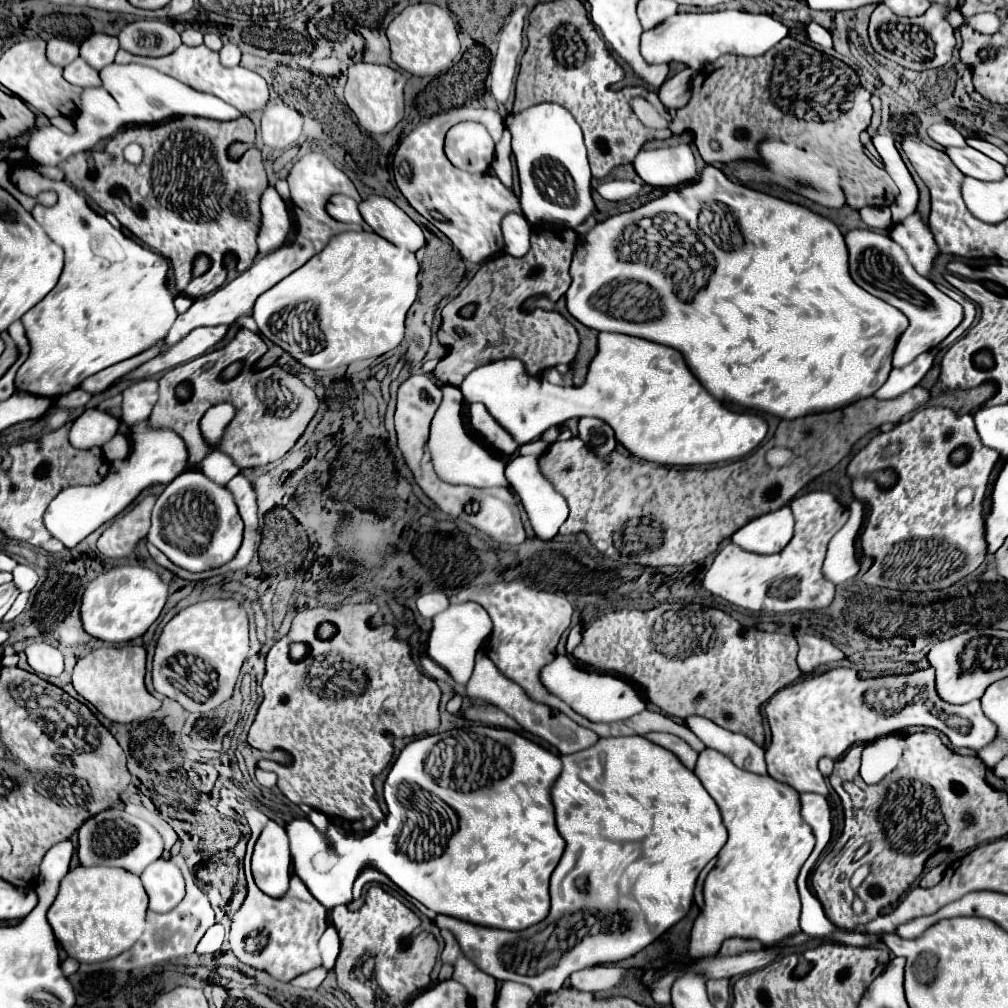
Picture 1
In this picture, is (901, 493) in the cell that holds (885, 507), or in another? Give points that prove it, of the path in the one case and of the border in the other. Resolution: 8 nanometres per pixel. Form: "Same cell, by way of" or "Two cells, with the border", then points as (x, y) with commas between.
Same cell, by way of (891, 500)

